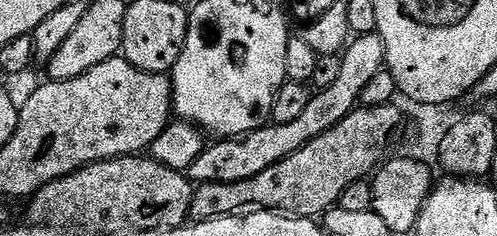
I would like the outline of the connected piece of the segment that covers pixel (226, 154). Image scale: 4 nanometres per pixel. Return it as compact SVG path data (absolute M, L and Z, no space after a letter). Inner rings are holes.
M380 35L355 36L340 55L342 70L334 81L334 85L330 85L330 89L316 91L310 105L306 105L305 111L295 121L289 121L287 125L269 122L268 126L251 131L248 135L235 139L217 138L215 141L209 142L204 151L198 153L194 165L190 165L190 169L186 173L189 180L196 185L246 181L250 177L258 177L258 173L278 165L278 161L298 153L298 149L302 149L310 141L314 141L314 137L322 137L322 133L337 127L350 112L356 110L366 85L370 85L370 81L374 81L374 77L378 77L378 73L385 70L385 57L386 45Z

